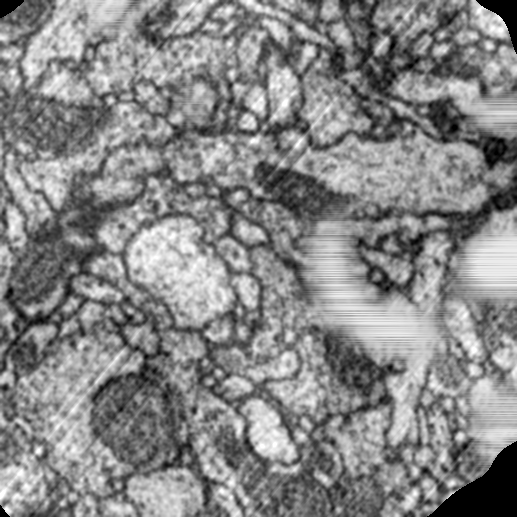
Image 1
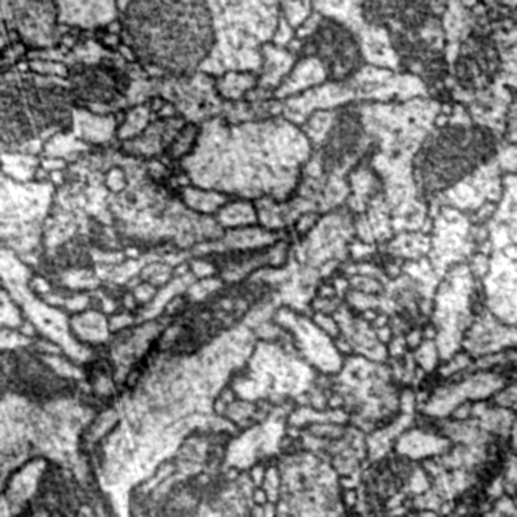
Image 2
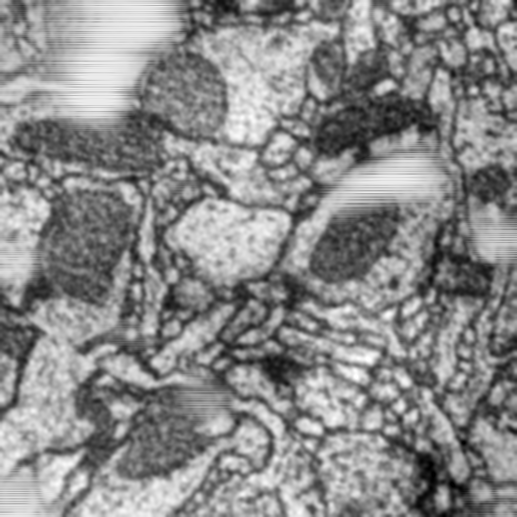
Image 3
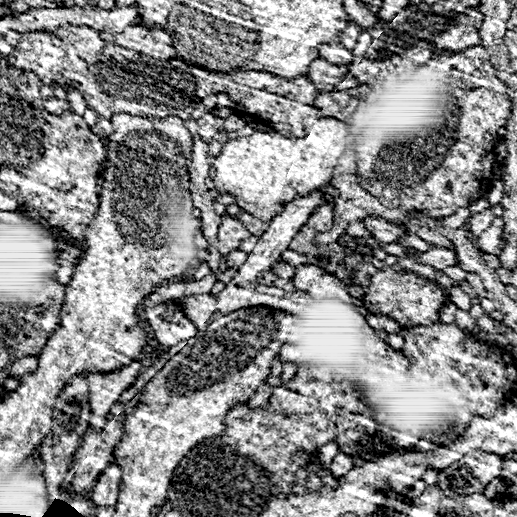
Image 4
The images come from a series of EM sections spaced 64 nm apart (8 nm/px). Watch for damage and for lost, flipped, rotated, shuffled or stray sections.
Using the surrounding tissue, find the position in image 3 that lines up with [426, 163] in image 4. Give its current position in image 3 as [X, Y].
[366, 254]

